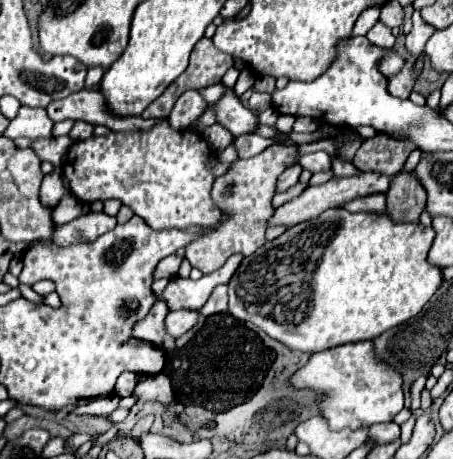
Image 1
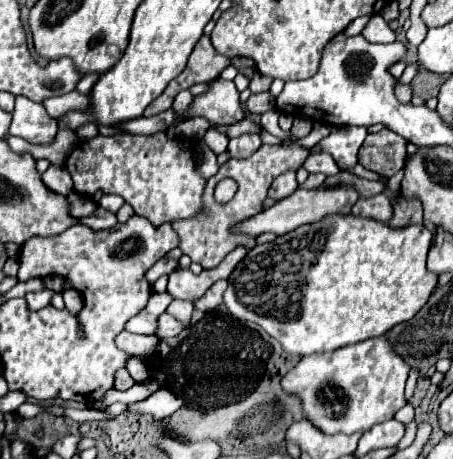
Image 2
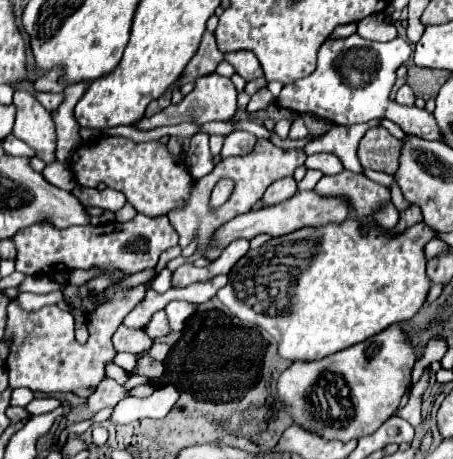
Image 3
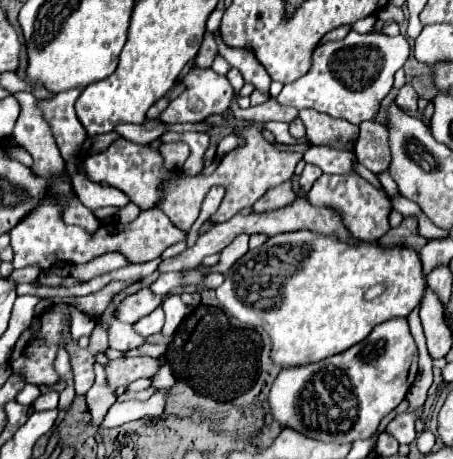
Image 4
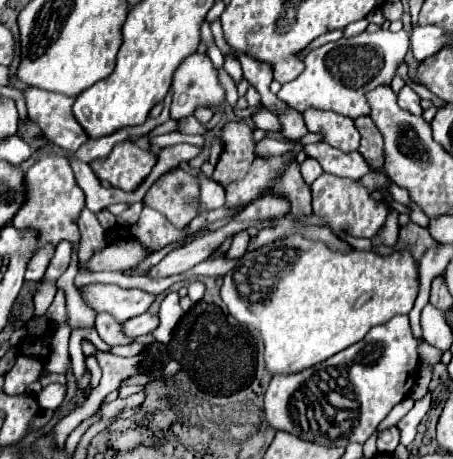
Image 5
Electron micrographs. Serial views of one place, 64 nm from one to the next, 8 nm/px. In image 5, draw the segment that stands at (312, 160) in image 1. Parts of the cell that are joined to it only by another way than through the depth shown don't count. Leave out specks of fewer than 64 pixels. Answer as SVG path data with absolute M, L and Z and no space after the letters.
M326 142L306 144L304 152L306 152L308 158L318 160L320 166L324 168L324 172L328 172L328 174L360 180L364 174L372 172L370 166L366 164L366 160L360 156L360 152L340 152L340 150L332 148L332 146L328 146Z

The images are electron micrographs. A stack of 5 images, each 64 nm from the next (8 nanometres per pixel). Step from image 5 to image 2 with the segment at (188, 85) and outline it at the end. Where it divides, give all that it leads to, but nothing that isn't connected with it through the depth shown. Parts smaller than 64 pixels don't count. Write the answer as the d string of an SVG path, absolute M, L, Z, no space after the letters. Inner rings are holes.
M218 78L210 84L210 92L194 98L194 102L188 110L188 116L190 118L192 116L204 116L214 126L220 126L220 124L230 126L230 124L244 120L246 112L240 104L238 90L236 90L234 82ZM166 110L152 118L142 116L136 120L128 120L128 124L120 124L120 130L128 132L128 134L154 134L154 132L166 130L174 122L174 118L176 118L174 110Z

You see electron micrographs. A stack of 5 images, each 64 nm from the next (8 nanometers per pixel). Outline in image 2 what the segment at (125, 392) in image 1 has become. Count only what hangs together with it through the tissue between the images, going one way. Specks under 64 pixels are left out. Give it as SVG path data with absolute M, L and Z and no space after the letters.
M122 368L122 370L118 370L116 372L116 390L128 390L128 388L132 388L134 386L134 380L132 380L132 376L128 374L128 370L126 368Z

